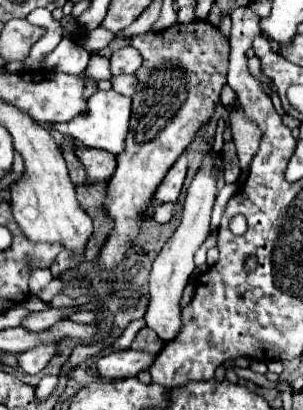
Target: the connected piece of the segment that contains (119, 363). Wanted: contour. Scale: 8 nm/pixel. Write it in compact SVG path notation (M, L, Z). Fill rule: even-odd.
M113 351L97 359L97 373L105 379L121 379L121 377L133 377L141 369L151 367L155 355L143 353L143 351Z

